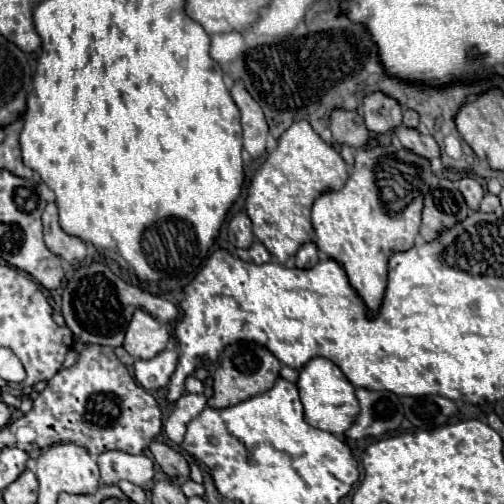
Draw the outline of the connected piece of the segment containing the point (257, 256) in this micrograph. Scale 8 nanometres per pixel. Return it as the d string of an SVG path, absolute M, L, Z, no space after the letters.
M255 242L249 250L237 250L237 256L245 262L253 262L253 264L265 264L271 262L273 256L267 252L267 248L261 242Z

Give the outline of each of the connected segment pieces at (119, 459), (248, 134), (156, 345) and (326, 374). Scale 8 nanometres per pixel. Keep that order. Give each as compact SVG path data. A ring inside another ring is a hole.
M111 450L97 458L97 466L105 484L119 484L121 480L129 480L137 486L145 486L153 478L153 460L145 454L131 456L119 450Z
M235 82L231 88L231 98L241 112L241 126L243 126L243 148L255 160L265 152L267 142L267 122L263 116L261 106L249 96L243 82Z
M137 310L127 328L123 348L135 358L151 360L161 350L165 350L167 340L169 340L167 328L147 312Z
M311 358L301 368L299 380L297 380L297 390L299 390L299 396L301 396L305 422L319 428L319 430L325 430L325 432L339 436L353 424L355 416L359 414L359 402L355 398L353 384L327 358Z

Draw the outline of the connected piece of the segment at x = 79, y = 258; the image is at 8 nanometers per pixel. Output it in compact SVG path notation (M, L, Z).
M51 202L47 204L43 212L43 232L45 232L45 244L47 248L61 260L67 260L69 264L81 264L87 256L87 246L61 230L59 218L57 218L57 206Z

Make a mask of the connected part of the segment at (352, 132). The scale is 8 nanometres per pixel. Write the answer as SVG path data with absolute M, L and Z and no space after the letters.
M335 110L331 114L331 132L333 132L333 148L339 150L341 146L361 148L369 142L369 130L363 124L363 118L357 112Z

